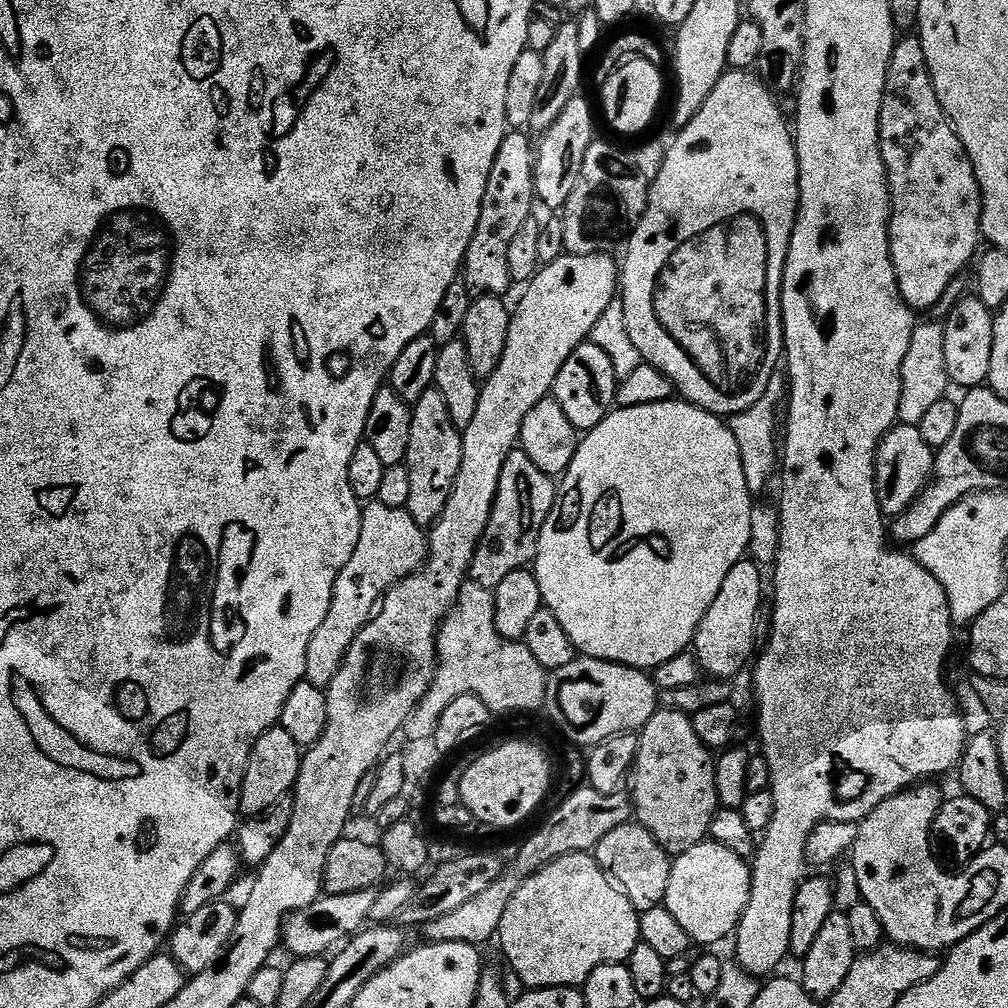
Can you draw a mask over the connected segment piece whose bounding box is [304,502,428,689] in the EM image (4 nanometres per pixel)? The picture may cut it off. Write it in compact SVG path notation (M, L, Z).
M369 503L360 517L358 546L354 546L350 562L342 566L342 574L338 574L336 579L330 614L326 614L326 622L322 622L314 638L310 638L304 679L314 686L327 689L334 674L338 674L340 663L350 650L354 638L372 619L384 593L389 592L398 581L414 575L427 559L428 536L425 529L420 528L414 518L410 518L407 508Z

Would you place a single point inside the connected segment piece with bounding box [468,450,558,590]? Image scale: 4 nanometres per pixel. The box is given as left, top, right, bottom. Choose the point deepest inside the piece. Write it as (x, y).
(525, 497)

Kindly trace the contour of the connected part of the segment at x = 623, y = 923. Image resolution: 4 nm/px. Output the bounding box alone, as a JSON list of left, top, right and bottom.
[498,852,640,989]

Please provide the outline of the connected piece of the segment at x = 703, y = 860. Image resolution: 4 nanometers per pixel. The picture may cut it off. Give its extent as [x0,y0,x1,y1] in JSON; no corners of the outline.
[663,842,752,945]

